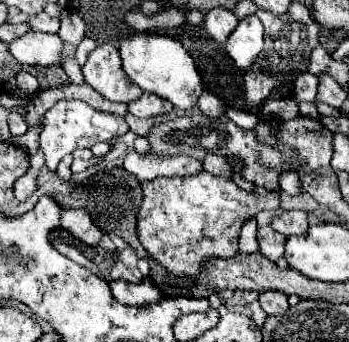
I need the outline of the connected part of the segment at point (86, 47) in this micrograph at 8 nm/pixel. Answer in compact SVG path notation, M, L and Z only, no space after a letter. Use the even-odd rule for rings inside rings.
M85 36L85 38L81 40L81 44L77 46L77 54L75 54L75 60L79 62L79 66L83 66L83 64L85 64L87 54L89 54L95 46L97 46L97 44L95 44L95 40L93 40L93 38L89 38L89 36Z

